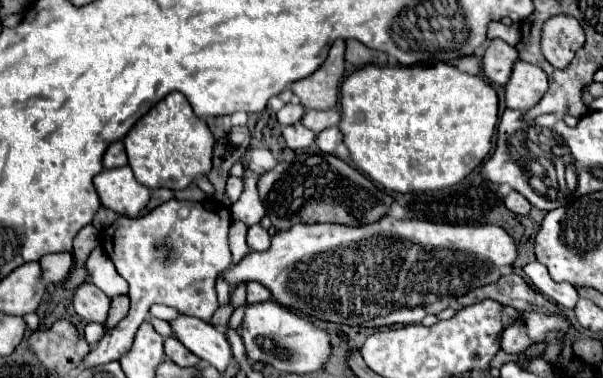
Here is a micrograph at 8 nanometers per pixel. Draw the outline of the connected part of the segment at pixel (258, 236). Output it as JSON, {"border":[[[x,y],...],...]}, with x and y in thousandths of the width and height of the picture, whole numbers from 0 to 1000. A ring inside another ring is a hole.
{"border":[[[431,593],[411,603],[408,635],[411,635],[415,661],[444,661],[448,656],[448,619]]]}

